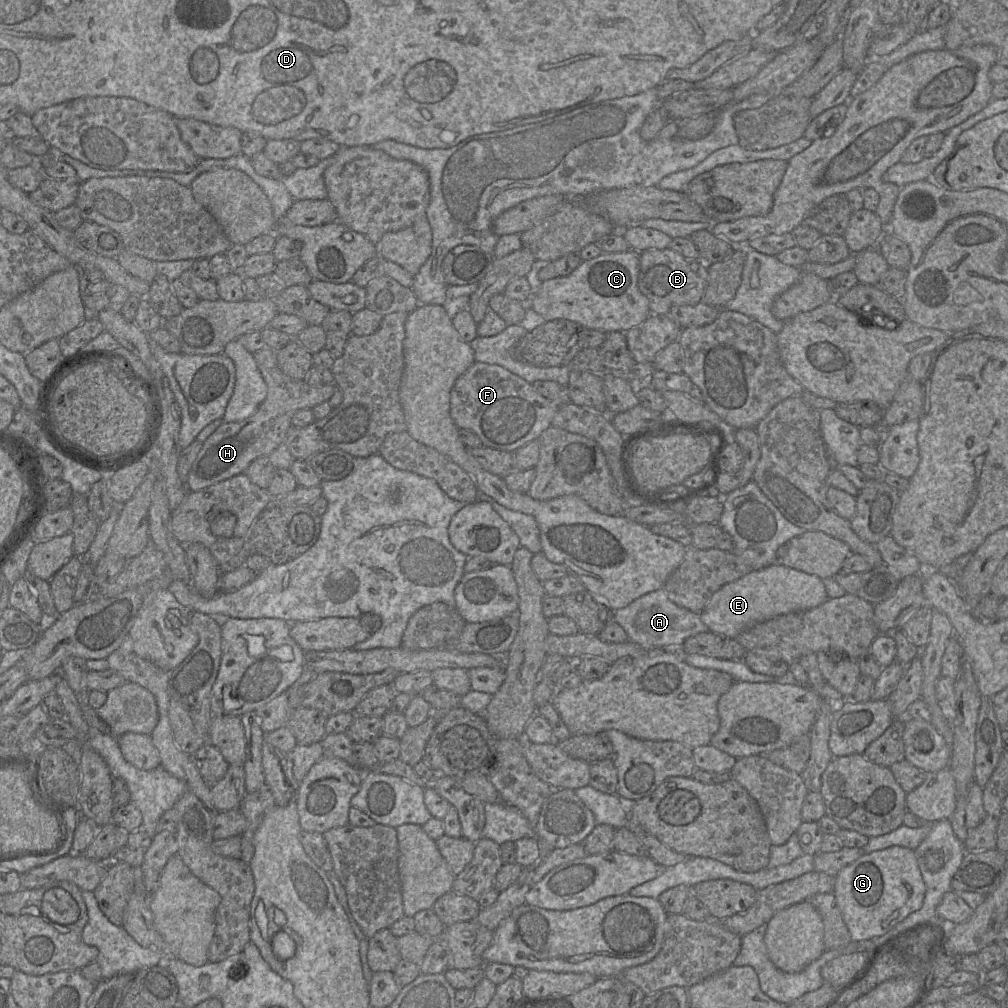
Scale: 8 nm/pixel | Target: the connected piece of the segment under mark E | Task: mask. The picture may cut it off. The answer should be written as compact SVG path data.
M774 563L722 586L699 613L710 632L736 639L749 627L773 617L815 608L829 599L822 579Z

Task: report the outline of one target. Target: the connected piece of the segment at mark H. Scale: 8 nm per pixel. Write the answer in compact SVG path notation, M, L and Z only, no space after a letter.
M268 346L253 355L267 385L266 398L253 415L242 421L223 422L203 442L186 480L187 491L199 491L245 473L253 460L261 456L269 456L284 443L287 432L292 426L292 417L297 411L313 409L319 404L329 401L335 392L335 383L314 387L305 380L293 379L284 374L278 366L276 351Z

